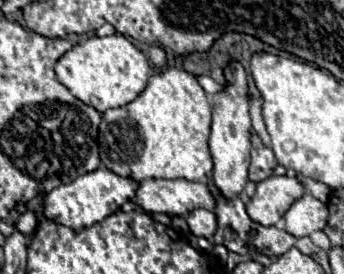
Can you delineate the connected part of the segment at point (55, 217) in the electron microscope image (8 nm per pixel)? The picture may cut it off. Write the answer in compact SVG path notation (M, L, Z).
M99 168L95 172L79 176L71 184L61 184L55 190L51 190L49 194L45 194L43 196L43 216L55 224L81 232L83 228L89 228L89 226L101 222L111 212L115 212L121 204L131 200L131 196L135 194L135 188L137 188L135 180L121 178L107 168Z

